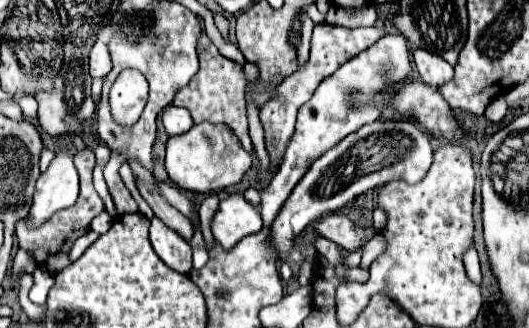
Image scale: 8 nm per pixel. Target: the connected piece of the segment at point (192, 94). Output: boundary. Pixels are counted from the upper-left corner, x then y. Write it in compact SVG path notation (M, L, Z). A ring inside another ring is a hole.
M201 31L199 43L197 43L197 55L199 55L199 71L195 77L189 81L187 87L183 87L175 99L173 105L187 107L195 123L225 123L233 129L233 133L239 137L241 145L251 151L251 139L249 139L249 129L247 129L247 109L245 109L245 95L243 89L247 85L247 79L243 75L243 67L233 63L231 59L223 57L217 47L211 43L205 31Z

